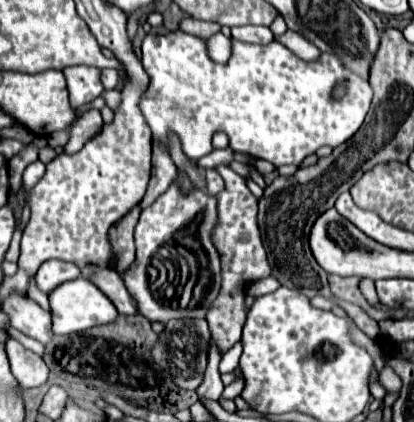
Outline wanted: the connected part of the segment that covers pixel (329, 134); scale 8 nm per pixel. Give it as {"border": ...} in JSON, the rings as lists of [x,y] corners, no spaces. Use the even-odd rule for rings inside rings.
{"border":[[[174,30],[162,36],[146,34],[142,50],[144,70],[150,76],[150,84],[140,98],[140,110],[152,130],[152,138],[170,150],[168,134],[176,134],[180,138],[182,152],[192,160],[210,154],[212,134],[216,130],[224,130],[234,152],[246,152],[250,156],[264,158],[274,166],[300,164],[308,154],[314,154],[324,144],[336,148],[338,144],[346,142],[364,123],[373,97],[370,84],[346,68],[336,54],[322,54],[316,62],[310,64],[294,56],[278,40],[260,46],[232,38],[232,56],[226,64],[218,64],[208,56],[208,42],[204,38],[186,34],[182,30]],[[340,80],[346,80],[348,94],[340,102],[332,102],[330,92]]]}

